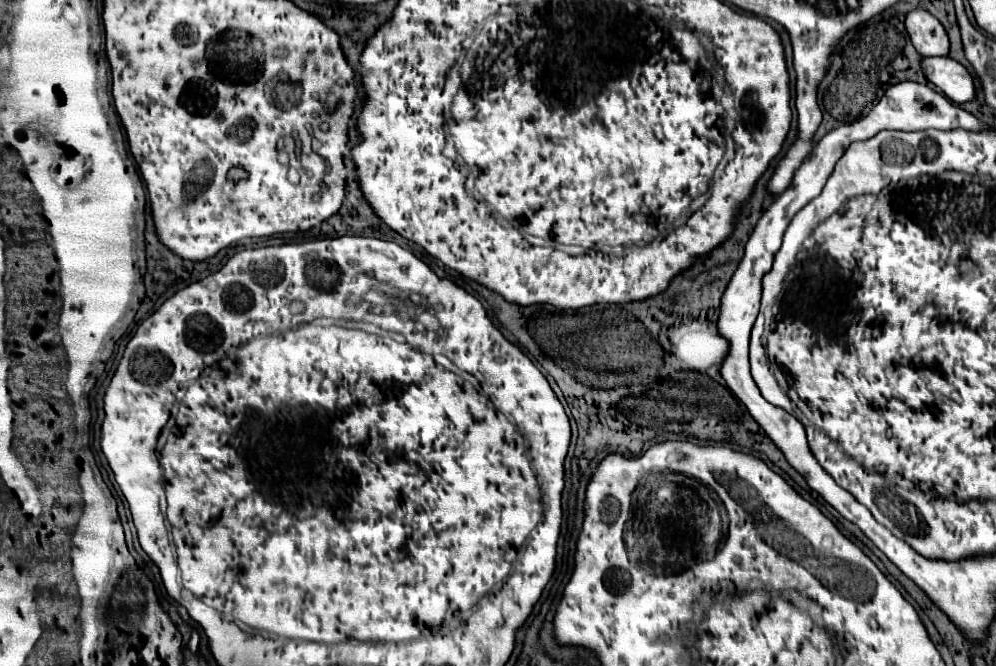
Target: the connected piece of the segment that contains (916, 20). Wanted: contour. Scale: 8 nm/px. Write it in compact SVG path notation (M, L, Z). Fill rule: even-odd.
M913 10L907 14L905 28L915 50L921 56L947 56L949 36L941 22L925 10Z

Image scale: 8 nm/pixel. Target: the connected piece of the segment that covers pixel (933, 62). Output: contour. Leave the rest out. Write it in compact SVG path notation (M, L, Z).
M923 58L927 78L953 102L965 104L975 98L975 82L969 70L951 58Z

